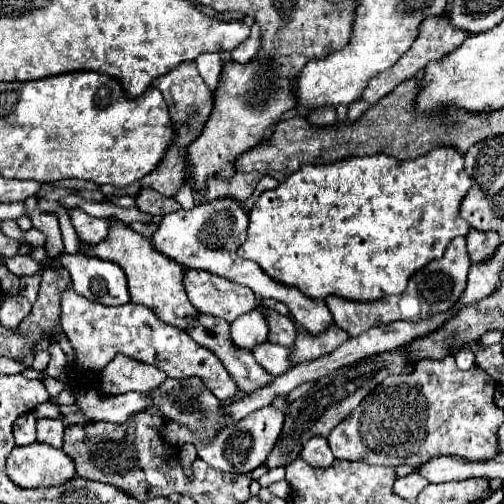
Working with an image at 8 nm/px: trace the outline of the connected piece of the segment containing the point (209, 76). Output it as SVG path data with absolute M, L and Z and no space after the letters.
M201 53L201 55L195 59L197 69L199 69L201 77L205 79L205 83L209 85L211 91L215 91L215 87L217 87L217 77L219 77L217 67L219 67L219 61L221 61L219 53Z

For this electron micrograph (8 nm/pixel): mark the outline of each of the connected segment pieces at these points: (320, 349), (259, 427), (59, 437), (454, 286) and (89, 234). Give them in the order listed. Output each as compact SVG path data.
M331 325L329 329L325 329L319 335L313 335L309 331L303 333L303 329L299 329L297 339L295 339L295 343L291 347L291 353L289 353L291 367L323 357L323 355L335 351L337 347L341 347L347 339L349 339L347 331L339 329L337 325Z
M263 407L253 411L251 415L231 423L229 427L225 427L215 441L201 443L201 447L197 447L197 455L209 463L211 467L219 469L219 471L231 471L231 473L251 473L253 469L261 467L267 461L267 455L271 453L271 449L275 447L279 433L283 429L283 413L273 409L273 407Z
M37 419L37 441L51 447L63 445L63 421L61 419Z
M455 237L449 245L447 251L441 259L431 261L425 269L417 271L407 285L407 295L413 295L419 301L419 319L427 319L431 313L443 313L449 311L461 293L465 291L467 283L467 271L469 271L471 261L467 259L467 249L465 249L465 237Z
M71 209L69 211L71 215L71 221L73 221L73 227L79 235L79 239L83 243L99 243L101 239L105 239L107 235L107 229L109 229L109 223L107 219L97 219L97 217L91 217L87 213L83 213L81 209Z

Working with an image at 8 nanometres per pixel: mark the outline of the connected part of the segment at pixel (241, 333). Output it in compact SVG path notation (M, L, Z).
M255 309L251 313L245 313L241 317L237 317L231 325L231 339L237 347L243 349L251 349L257 343L267 341L267 319L263 315L263 311Z

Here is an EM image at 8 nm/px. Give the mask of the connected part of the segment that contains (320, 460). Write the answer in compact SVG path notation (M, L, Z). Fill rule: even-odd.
M317 435L317 437L313 437L309 443L305 443L299 457L301 457L305 463L313 465L313 467L329 467L329 465L335 461L335 457L333 457L333 453L331 453L331 449L329 449L327 439L321 437L321 435Z

